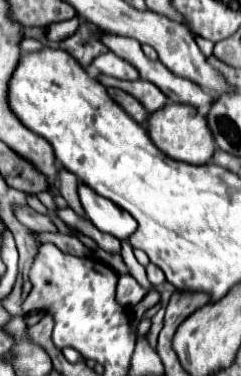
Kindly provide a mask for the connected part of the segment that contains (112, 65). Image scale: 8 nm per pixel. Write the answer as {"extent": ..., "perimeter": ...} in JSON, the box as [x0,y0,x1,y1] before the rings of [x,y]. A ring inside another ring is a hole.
{"extent":[91,52,139,80],"perimeter":[[[105,52],[105,54],[97,56],[97,58],[91,62],[91,68],[93,68],[97,74],[113,76],[113,78],[119,78],[119,80],[137,80],[137,78],[139,78],[139,72],[137,72],[129,62],[125,62],[123,58],[119,58],[119,56],[113,54],[113,52]]]}

